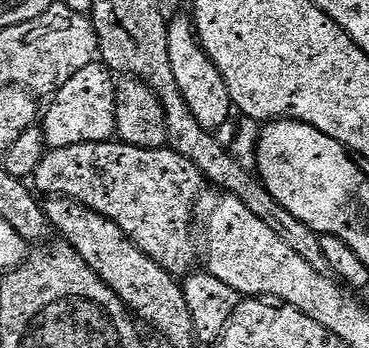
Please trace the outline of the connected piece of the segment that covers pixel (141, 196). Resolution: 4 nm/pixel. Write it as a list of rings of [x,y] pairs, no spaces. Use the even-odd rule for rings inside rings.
[[[116,141],[83,142],[66,148],[49,149],[35,172],[35,189],[44,196],[73,198],[89,206],[103,218],[118,223],[136,247],[149,254],[163,270],[173,276],[187,275],[196,262],[196,246],[192,243],[192,213],[196,210],[196,197],[200,189],[206,186],[204,174],[179,149],[147,150]]]

